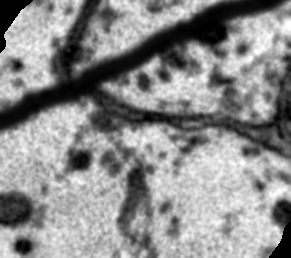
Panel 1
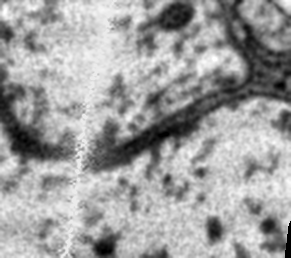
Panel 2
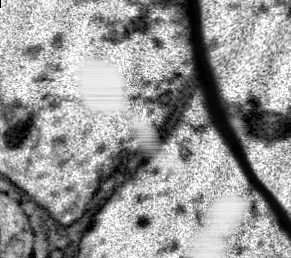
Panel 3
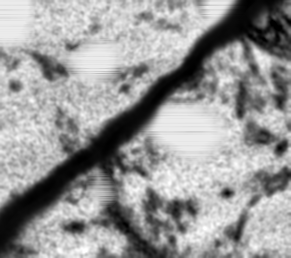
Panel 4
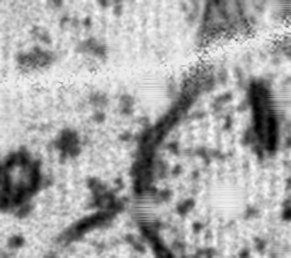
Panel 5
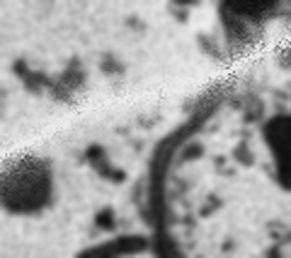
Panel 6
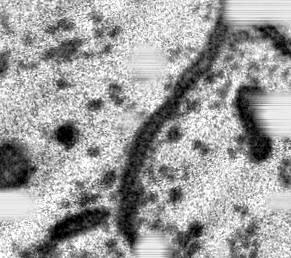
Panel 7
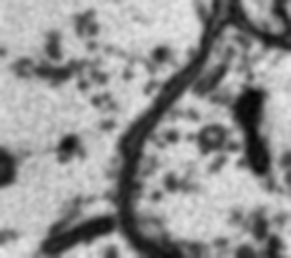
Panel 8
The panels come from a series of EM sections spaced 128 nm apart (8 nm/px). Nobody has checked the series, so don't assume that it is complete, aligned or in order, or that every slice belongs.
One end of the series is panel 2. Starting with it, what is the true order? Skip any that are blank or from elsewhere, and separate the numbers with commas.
2, 3, 4, 5, 7, 6, 8, 1

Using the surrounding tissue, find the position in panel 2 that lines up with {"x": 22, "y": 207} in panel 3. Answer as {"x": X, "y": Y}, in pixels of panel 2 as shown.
{"x": 249, "y": 32}

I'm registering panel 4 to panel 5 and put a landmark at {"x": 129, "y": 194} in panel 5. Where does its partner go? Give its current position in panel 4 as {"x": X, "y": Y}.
{"x": 95, "y": 176}

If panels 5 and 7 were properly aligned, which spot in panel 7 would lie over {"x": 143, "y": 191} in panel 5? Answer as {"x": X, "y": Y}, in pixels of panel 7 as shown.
{"x": 131, "y": 190}

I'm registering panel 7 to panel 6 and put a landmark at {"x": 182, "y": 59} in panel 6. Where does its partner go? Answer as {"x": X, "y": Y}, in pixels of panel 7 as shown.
{"x": 171, "y": 24}

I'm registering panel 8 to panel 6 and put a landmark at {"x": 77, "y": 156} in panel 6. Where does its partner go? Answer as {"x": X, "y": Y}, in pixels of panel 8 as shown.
{"x": 48, "y": 146}

